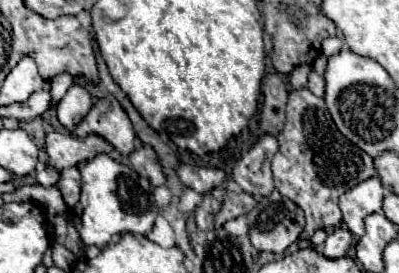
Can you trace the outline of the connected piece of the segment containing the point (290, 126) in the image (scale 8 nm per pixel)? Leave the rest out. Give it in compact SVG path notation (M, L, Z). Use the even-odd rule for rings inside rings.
M307 88L291 90L285 126L279 132L277 140L279 152L273 156L271 162L275 188L303 208L307 224L301 238L311 238L317 228L339 226L341 212L337 200L357 182L363 182L377 174L373 158L361 152L361 148L357 148L337 130L325 106L325 100L313 96ZM307 130L311 132L311 138L307 136Z

